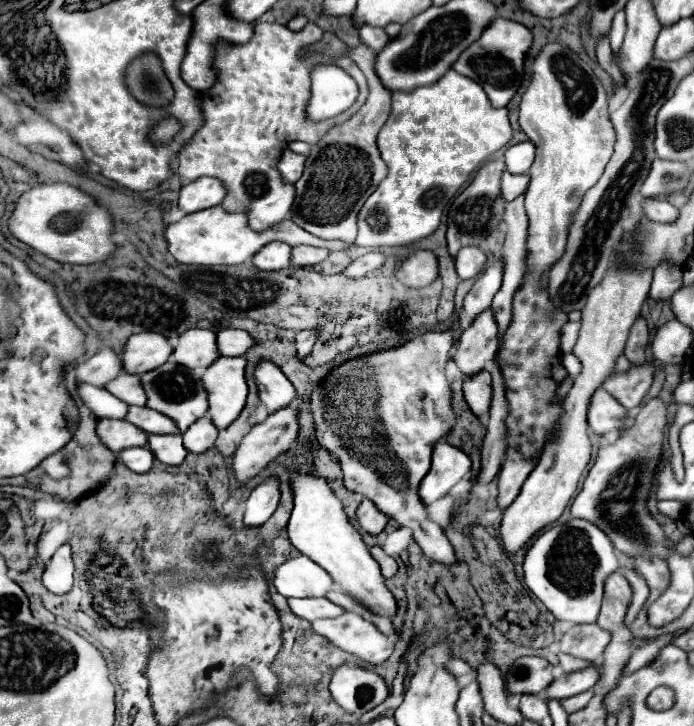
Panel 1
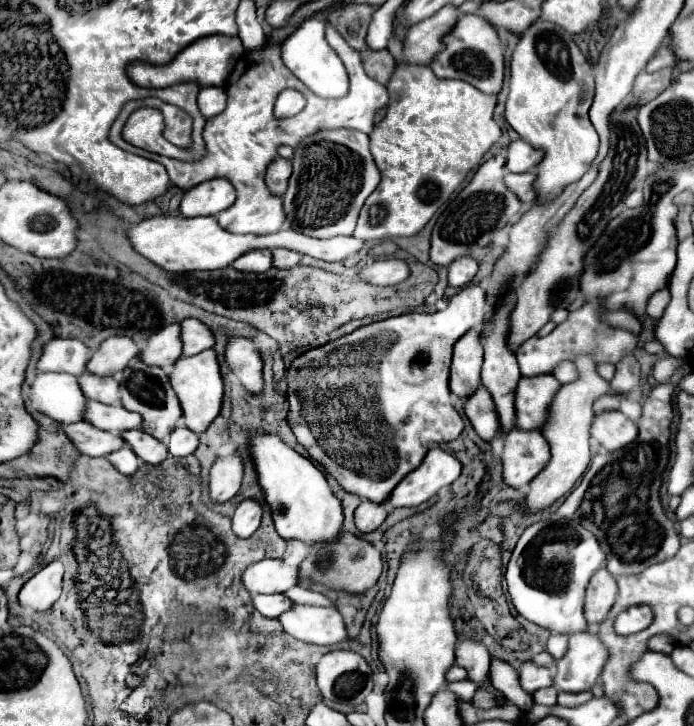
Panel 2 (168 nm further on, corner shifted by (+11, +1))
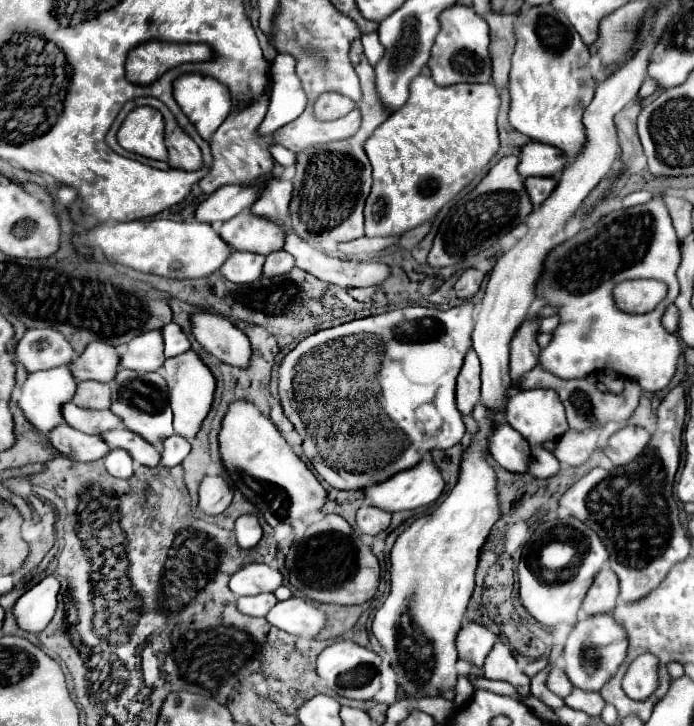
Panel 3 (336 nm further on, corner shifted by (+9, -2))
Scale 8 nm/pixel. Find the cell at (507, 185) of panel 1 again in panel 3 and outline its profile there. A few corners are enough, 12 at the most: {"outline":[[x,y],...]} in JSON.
{"outline":[[527,177],[527,193],[537,207],[553,193],[557,179]]}

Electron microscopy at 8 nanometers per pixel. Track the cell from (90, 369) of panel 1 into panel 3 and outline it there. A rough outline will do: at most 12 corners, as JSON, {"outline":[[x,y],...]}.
{"outline":[[27,329],[15,357],[31,373],[77,355],[59,331]]}

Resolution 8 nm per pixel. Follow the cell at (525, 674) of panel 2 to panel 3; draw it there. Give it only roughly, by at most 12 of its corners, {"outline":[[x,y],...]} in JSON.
{"outline":[[553,667],[547,687],[559,697],[575,689],[561,667]]}

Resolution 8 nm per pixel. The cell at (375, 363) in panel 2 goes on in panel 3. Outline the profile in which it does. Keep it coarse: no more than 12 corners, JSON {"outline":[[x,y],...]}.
{"outline":[[473,303],[305,337],[279,365],[315,475],[357,491],[465,433]]}

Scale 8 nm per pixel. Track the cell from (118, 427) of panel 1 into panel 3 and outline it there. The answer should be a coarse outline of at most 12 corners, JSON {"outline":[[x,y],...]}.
{"outline":[[61,423],[49,433],[51,445],[75,461],[109,453],[99,435]]}

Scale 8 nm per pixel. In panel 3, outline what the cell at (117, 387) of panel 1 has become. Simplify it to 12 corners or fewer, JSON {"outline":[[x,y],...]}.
{"outline":[[77,383],[73,403],[83,409],[109,409],[107,383]]}

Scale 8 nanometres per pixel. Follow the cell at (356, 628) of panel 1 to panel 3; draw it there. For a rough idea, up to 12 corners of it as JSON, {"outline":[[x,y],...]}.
{"outline":[[299,597],[277,601],[267,621],[315,637],[325,615]]}

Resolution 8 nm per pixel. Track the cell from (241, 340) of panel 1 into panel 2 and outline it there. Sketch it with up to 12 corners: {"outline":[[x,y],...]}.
{"outline":[[201,320],[181,322],[183,356],[215,346],[213,332]]}

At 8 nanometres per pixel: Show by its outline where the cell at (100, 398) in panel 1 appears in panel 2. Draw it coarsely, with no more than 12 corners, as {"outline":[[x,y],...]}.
{"outline":[[39,374],[37,410],[63,424],[83,420],[87,398],[77,378]]}

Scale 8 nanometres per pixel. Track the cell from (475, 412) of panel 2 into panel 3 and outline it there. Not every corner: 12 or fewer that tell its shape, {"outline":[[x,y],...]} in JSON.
{"outline":[[507,423],[489,451],[503,469],[527,473],[529,445]]}

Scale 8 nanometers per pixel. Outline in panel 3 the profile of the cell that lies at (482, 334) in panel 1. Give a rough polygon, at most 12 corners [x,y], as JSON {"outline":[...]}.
{"outline":[[471,349],[457,377],[457,409],[479,403],[481,363]]}

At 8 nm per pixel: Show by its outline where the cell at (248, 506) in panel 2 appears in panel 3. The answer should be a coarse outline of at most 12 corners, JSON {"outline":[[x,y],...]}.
{"outline":[[255,515],[235,521],[239,547],[255,547],[263,535]]}

